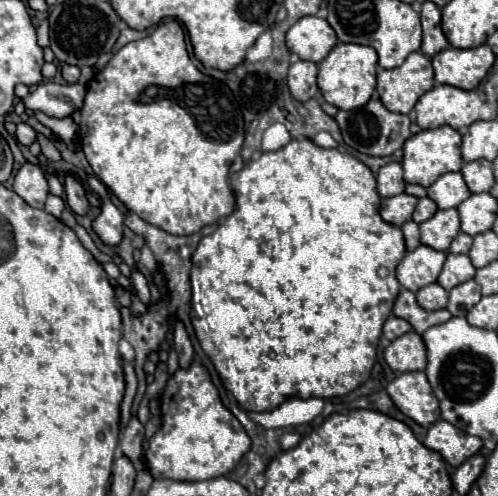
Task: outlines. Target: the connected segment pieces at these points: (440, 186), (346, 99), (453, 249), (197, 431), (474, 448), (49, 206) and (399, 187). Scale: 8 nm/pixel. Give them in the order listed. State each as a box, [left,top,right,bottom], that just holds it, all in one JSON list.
[[428,173,470,209],[318,43,378,109],[450,233,472,253],[146,361,250,479],[424,419,482,467],[44,193,64,217],[378,163,404,197]]

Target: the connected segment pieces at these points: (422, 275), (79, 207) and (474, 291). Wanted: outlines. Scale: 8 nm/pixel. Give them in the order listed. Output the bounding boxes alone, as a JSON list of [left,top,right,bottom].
[[396,245,446,291],[64,171,90,215],[446,279,480,317]]

